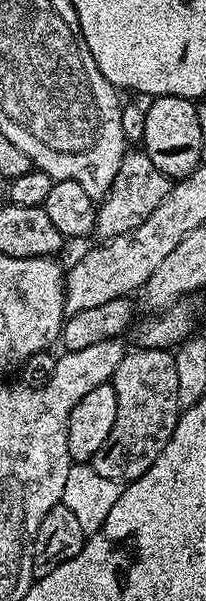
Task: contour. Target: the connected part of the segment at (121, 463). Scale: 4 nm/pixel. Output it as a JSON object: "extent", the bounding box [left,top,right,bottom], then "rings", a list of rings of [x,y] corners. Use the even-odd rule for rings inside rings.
{"extent":[89,347,181,483],"rings":[[[136,347],[132,353],[124,352],[109,383],[117,395],[117,419],[113,419],[109,439],[105,439],[101,451],[97,451],[89,464],[101,479],[120,483],[136,481],[153,467],[153,459],[165,451],[165,443],[169,443],[179,422],[181,406],[175,353],[171,349],[142,347]]]}

